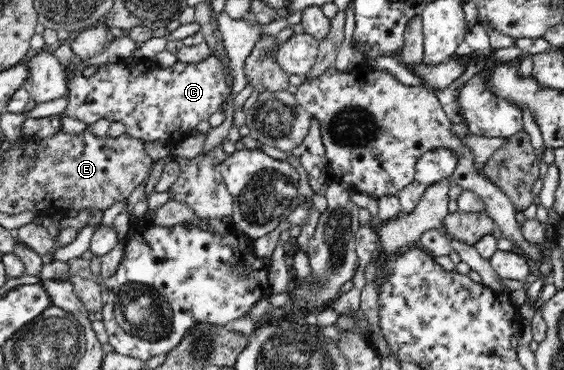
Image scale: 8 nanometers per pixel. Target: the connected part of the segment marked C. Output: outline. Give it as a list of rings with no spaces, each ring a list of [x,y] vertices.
[[[215,56],[208,57],[196,64],[186,64],[180,61],[160,69],[146,65],[120,65],[120,63],[107,63],[89,78],[80,75],[66,75],[66,85],[69,89],[65,113],[44,118],[26,118],[22,123],[22,133],[26,137],[50,137],[61,129],[60,118],[65,114],[84,123],[94,123],[100,117],[108,117],[110,121],[122,121],[126,125],[125,132],[130,137],[142,141],[162,141],[166,145],[173,145],[188,137],[190,131],[195,129],[200,121],[207,120],[212,113],[220,109],[220,105],[230,93],[230,86],[226,81],[225,67]]]

